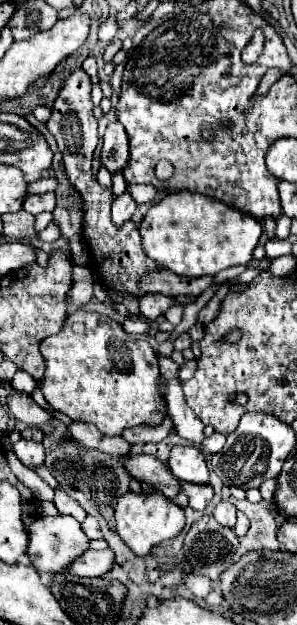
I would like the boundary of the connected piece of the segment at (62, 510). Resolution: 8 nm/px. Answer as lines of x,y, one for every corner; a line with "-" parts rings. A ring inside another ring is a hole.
55,490
55,500
53,500
53,504
55,504
55,508
59,510
59,514
71,514
73,518
77,518
79,522
83,522
85,520
85,510
75,502
75,500
71,500
63,490

